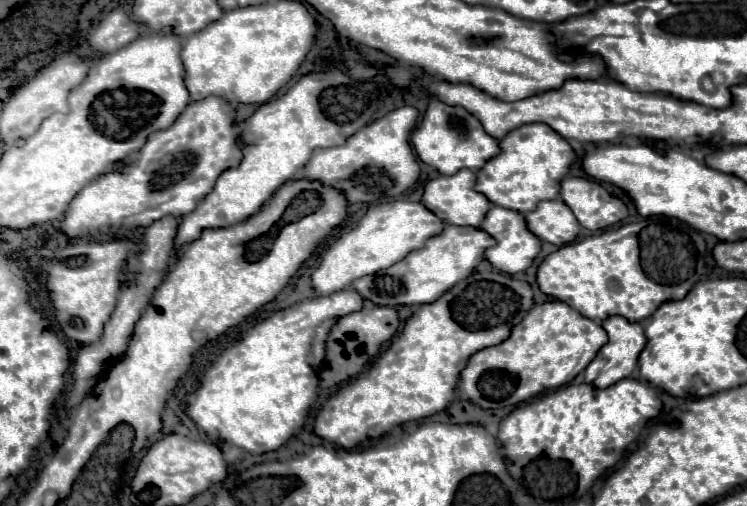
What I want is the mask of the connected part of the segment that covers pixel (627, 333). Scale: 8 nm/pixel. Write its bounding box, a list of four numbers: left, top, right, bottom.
[584,317,646,387]

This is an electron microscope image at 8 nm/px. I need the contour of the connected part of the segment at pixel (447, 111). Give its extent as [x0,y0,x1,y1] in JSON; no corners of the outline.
[412,99,500,175]

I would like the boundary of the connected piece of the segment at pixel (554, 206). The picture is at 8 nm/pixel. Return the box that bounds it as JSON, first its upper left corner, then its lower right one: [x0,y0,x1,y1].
[524,201,580,247]

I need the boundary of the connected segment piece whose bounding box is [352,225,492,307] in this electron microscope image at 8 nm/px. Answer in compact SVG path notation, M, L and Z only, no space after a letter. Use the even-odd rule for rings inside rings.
M446 225L444 231L432 239L422 249L408 253L402 261L388 267L378 275L366 275L352 283L352 289L360 293L366 303L374 305L420 305L436 301L448 287L454 287L460 279L466 279L474 267L482 261L484 249L492 245L492 237L474 227L456 227Z

